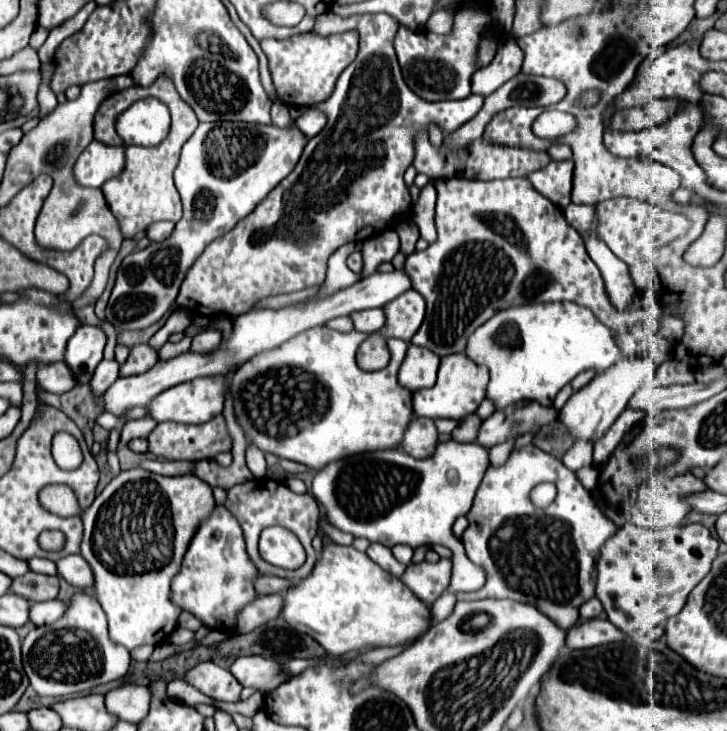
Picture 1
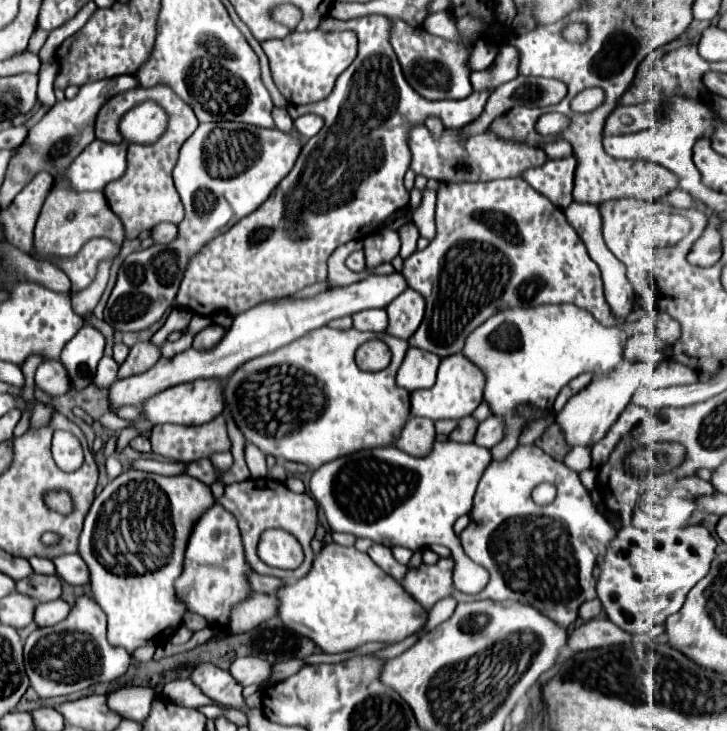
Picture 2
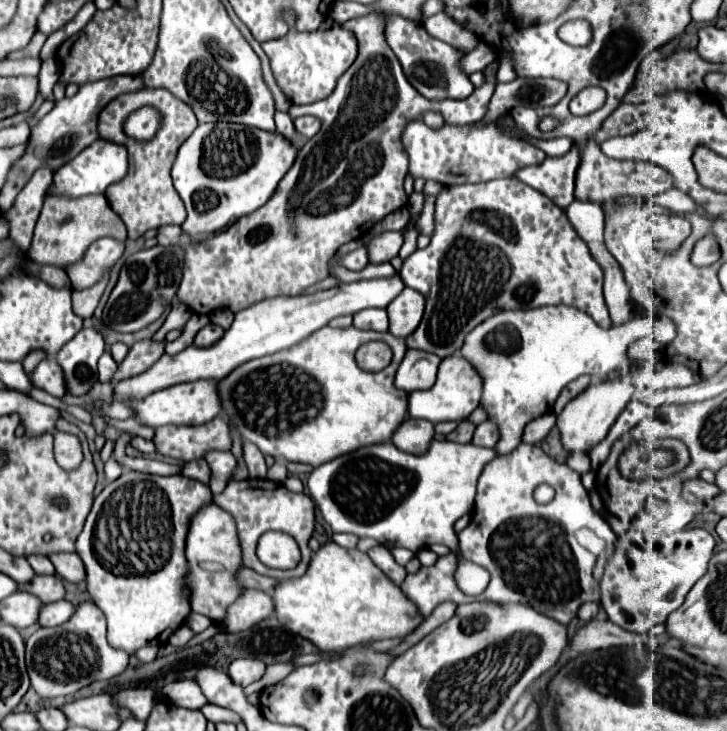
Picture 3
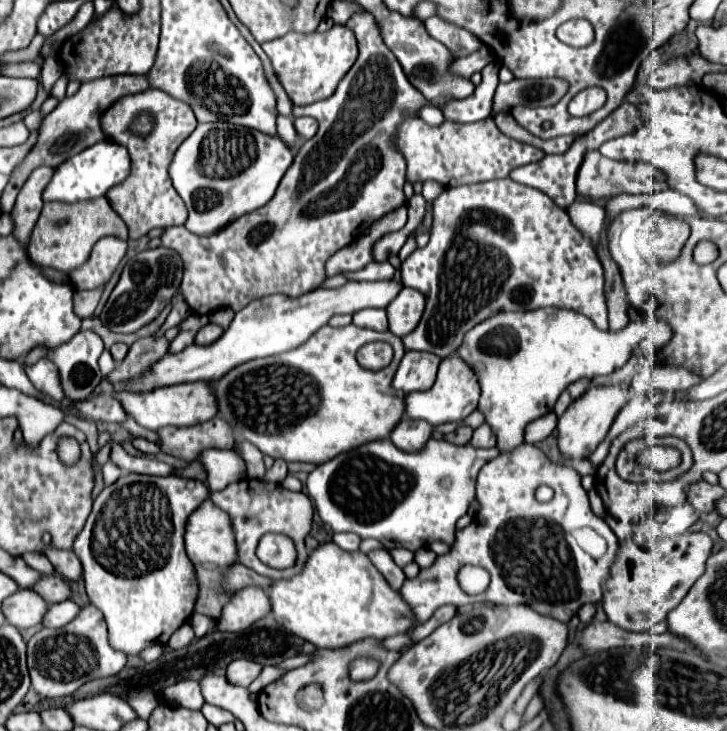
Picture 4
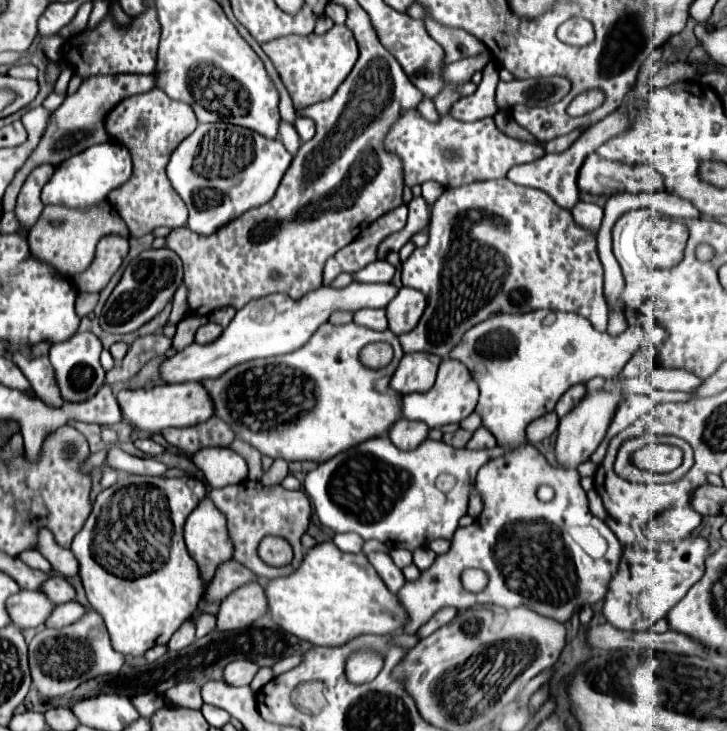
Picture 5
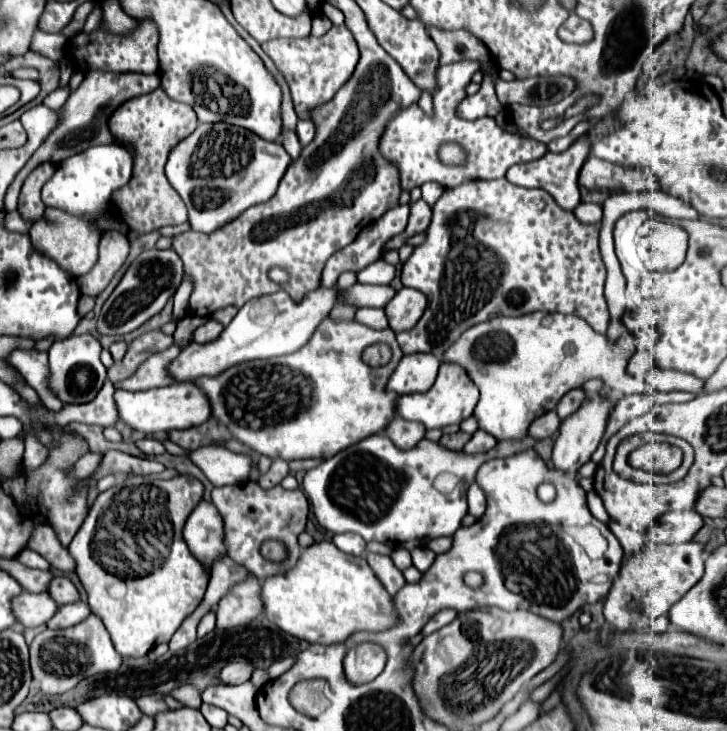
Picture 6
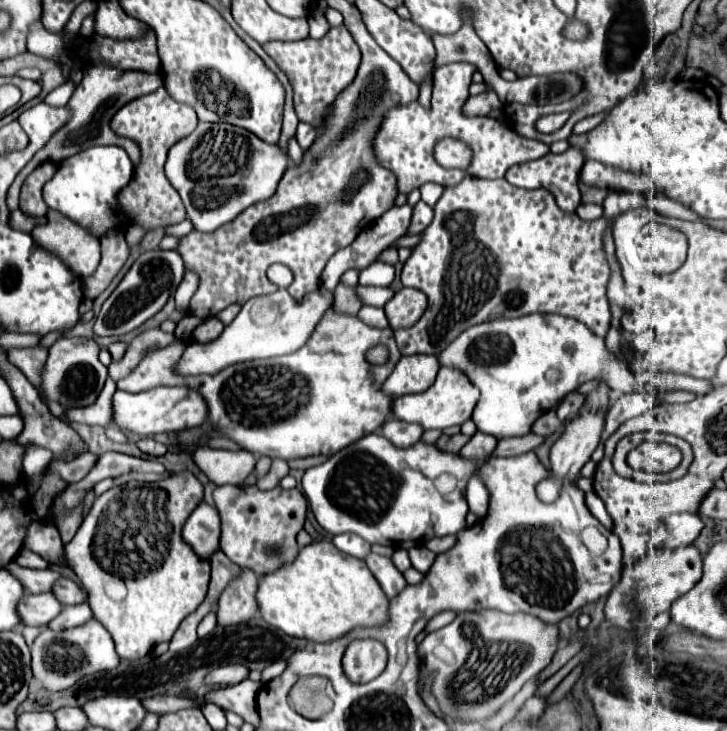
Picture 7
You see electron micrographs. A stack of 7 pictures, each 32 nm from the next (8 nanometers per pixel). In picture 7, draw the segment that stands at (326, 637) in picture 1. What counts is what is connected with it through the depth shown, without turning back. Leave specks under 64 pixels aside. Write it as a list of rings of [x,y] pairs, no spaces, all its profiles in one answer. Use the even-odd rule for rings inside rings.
[[[328,540],[304,546],[296,560],[260,576],[256,600],[260,618],[270,626],[280,628],[288,636],[316,642],[336,640],[356,626],[380,624],[384,608],[388,608],[384,592],[380,592],[366,562],[340,552]]]

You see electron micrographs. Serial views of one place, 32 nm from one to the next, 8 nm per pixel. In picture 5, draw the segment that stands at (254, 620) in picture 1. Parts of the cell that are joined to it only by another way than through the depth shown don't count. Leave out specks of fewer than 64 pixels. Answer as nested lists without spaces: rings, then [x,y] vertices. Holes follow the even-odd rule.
[[[248,582],[230,592],[222,602],[216,616],[216,628],[220,631],[244,630],[252,620],[266,614],[264,590],[256,582]]]

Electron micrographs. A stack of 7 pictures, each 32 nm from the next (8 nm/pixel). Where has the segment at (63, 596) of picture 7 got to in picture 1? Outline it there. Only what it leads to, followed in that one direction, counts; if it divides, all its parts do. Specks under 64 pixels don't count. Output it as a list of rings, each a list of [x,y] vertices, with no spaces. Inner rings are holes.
[[[30,572],[28,576],[20,576],[20,580],[12,582],[10,588],[14,594],[28,596],[32,602],[44,602],[44,600],[54,600],[60,592],[60,580],[58,576],[44,576]]]

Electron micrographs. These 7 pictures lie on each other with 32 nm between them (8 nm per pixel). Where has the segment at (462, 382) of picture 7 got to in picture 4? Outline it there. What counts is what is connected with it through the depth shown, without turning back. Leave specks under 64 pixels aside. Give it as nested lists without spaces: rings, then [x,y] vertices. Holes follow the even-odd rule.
[[[448,356],[440,362],[436,384],[430,390],[406,394],[404,414],[412,420],[426,420],[432,426],[440,426],[440,424],[446,424],[446,422],[460,422],[470,412],[476,410],[478,398],[480,398],[478,388],[480,388],[478,380],[476,380],[474,372],[468,370],[468,364],[464,364],[458,356]]]

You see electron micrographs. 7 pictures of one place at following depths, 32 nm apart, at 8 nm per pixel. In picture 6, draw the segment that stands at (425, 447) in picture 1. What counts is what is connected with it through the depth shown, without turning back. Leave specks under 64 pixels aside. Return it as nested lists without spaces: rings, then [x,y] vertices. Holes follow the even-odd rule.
[[[398,416],[392,418],[388,422],[388,426],[384,428],[384,434],[402,450],[416,446],[416,442],[420,442],[424,438],[424,432],[426,432],[426,428],[422,424],[406,422],[406,420],[400,420]]]

